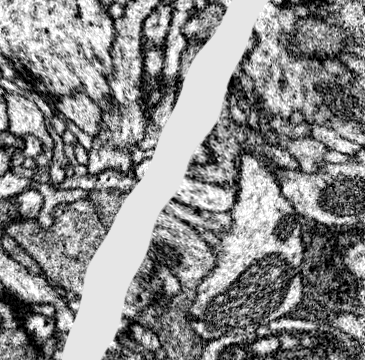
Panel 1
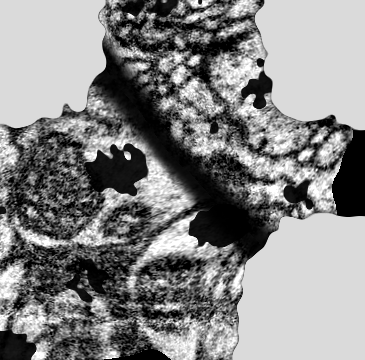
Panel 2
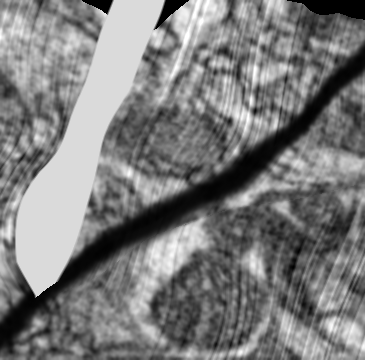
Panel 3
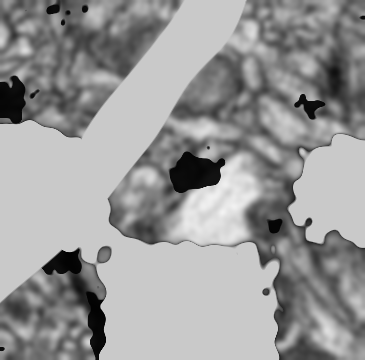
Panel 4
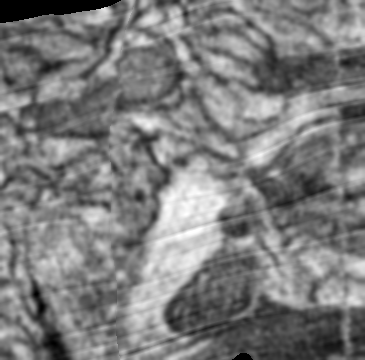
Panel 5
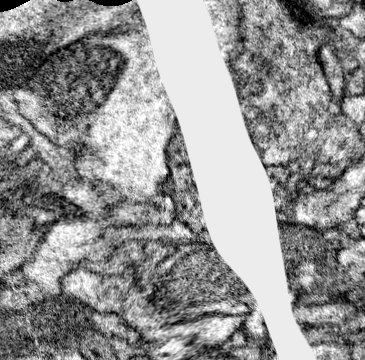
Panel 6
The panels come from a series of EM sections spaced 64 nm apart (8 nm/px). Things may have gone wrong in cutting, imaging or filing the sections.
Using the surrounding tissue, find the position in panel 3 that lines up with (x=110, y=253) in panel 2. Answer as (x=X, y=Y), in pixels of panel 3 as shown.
(x=273, y=239)

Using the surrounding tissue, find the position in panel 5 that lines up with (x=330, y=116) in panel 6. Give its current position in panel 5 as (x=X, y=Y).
(x=24, y=241)

